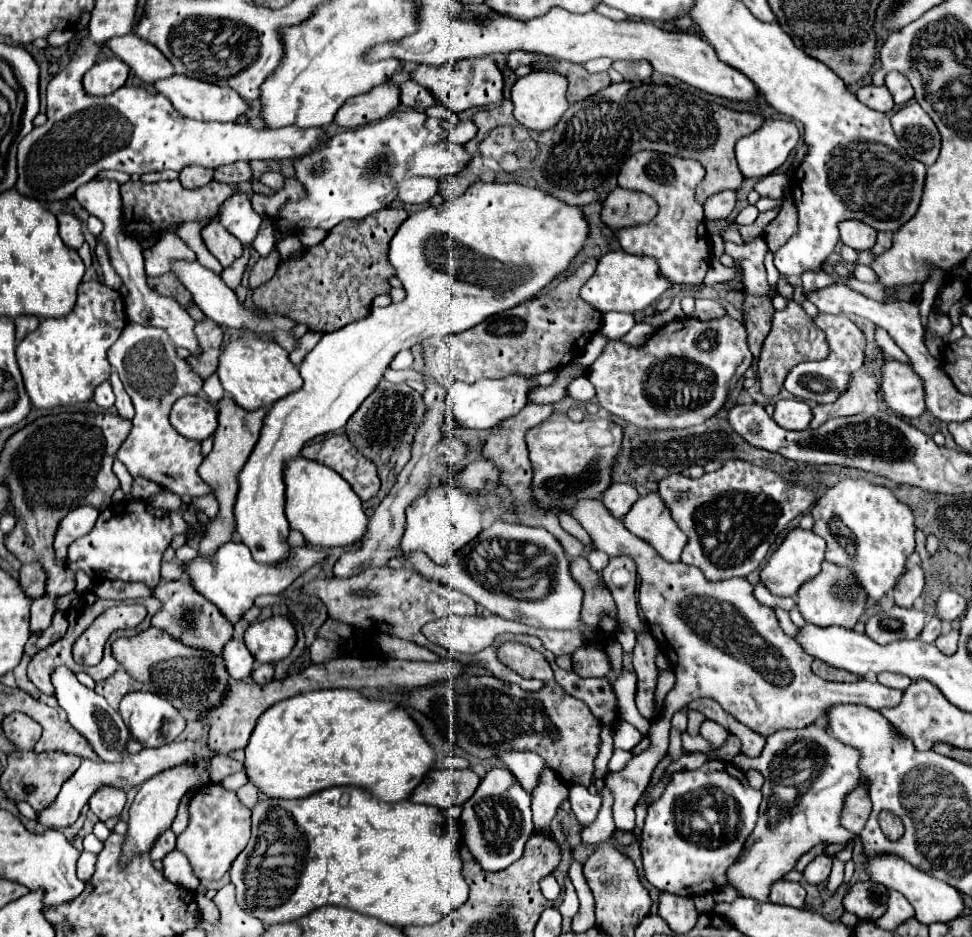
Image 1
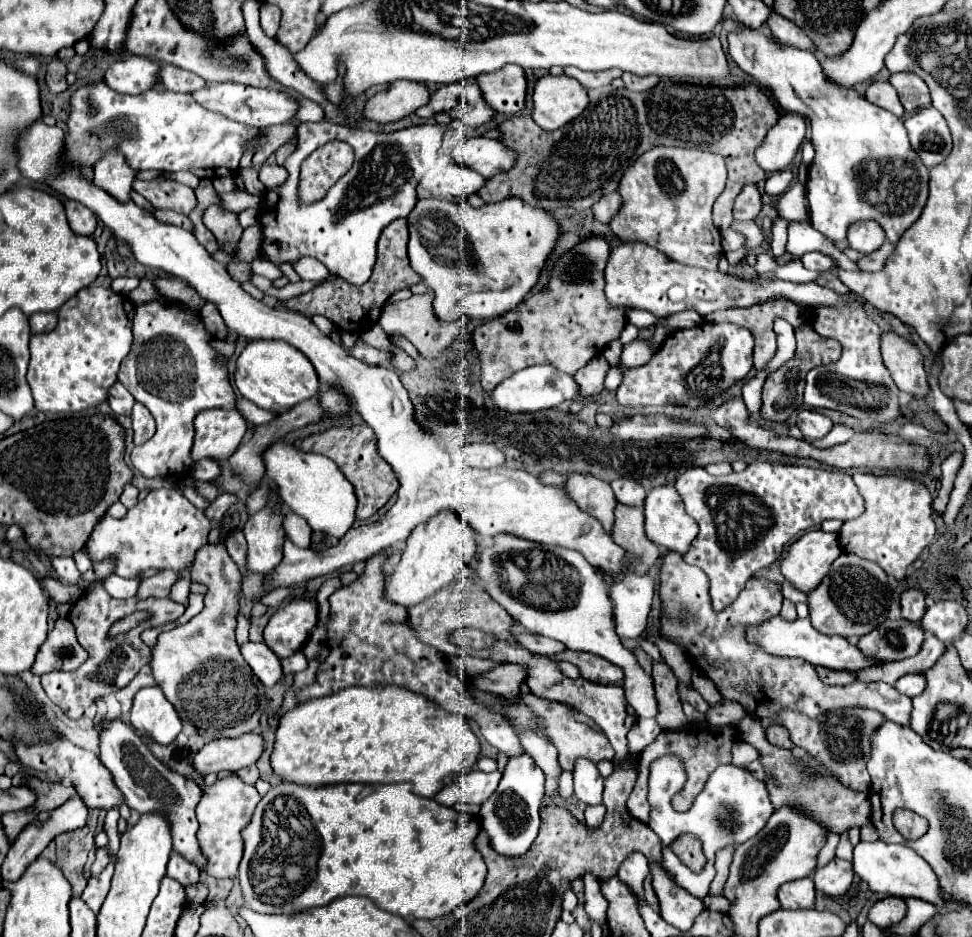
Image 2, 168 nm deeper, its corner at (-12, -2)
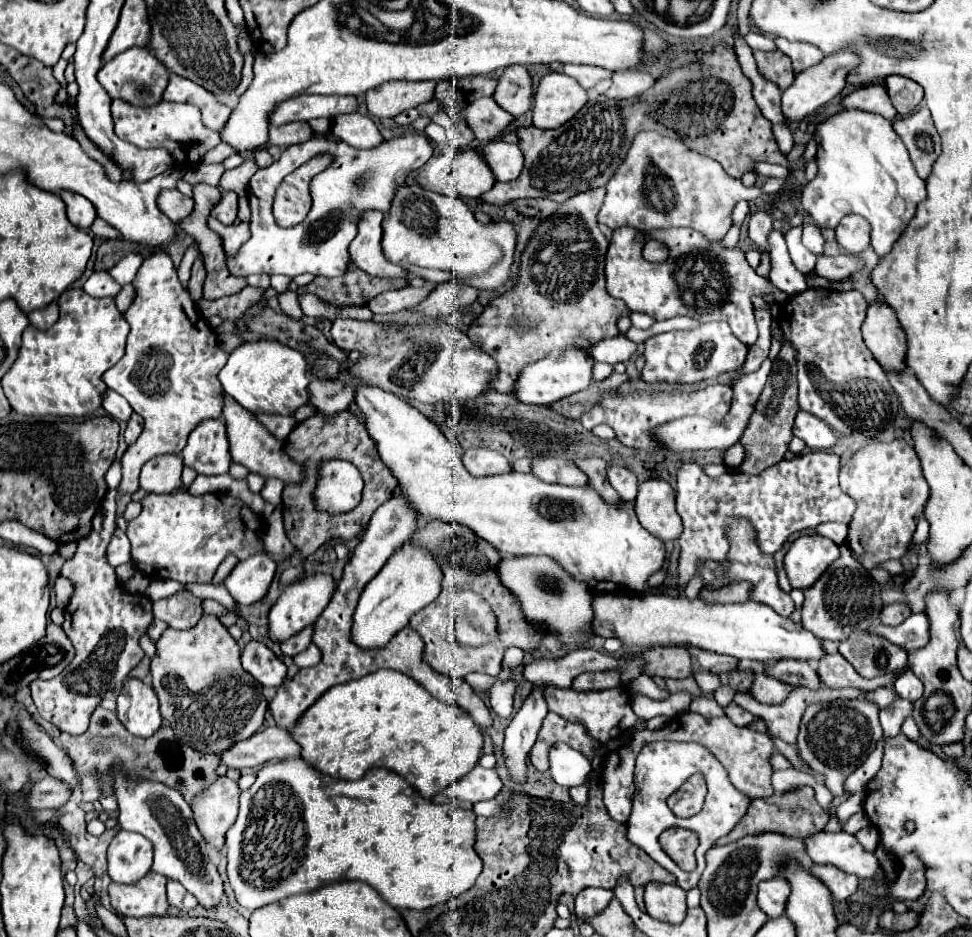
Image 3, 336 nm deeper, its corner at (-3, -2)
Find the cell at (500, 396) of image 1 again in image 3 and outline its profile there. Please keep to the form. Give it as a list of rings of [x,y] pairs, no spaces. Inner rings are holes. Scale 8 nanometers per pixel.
[[[560,350],[560,352],[552,352],[544,360],[528,364],[516,380],[514,396],[522,404],[552,406],[554,402],[584,390],[590,382],[592,382],[592,358],[590,358],[590,354],[586,350]]]

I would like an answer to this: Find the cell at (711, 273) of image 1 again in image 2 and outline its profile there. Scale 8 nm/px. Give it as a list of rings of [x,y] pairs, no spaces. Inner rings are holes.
[[[741,26],[741,34],[729,34],[729,54],[751,78],[767,86],[783,110],[803,112],[813,126],[815,160],[809,168],[807,192],[811,204],[811,226],[831,238],[845,240],[849,224],[857,220],[875,220],[883,226],[885,238],[897,244],[903,232],[921,216],[929,192],[929,170],[923,166],[919,154],[911,148],[903,120],[895,114],[867,102],[851,88],[833,86],[827,82],[817,58],[805,50],[783,46],[779,40],[769,40],[761,32]]]

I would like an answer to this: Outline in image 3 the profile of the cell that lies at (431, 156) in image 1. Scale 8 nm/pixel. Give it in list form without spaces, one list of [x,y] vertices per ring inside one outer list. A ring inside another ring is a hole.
[[[494,140],[494,142],[480,146],[478,152],[498,182],[510,182],[520,176],[524,158],[516,144],[506,144],[502,140]]]

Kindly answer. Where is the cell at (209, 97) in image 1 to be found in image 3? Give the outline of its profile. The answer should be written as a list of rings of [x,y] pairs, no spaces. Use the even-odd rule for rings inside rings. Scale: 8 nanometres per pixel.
[[[296,96],[276,104],[268,120],[272,126],[282,126],[296,120],[332,118],[348,112],[356,112],[354,96]]]

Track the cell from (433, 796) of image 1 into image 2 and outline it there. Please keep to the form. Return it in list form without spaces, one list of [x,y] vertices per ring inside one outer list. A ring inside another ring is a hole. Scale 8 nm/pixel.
[[[471,770],[465,776],[461,776],[457,782],[445,786],[435,800],[445,806],[453,806],[455,802],[467,802],[467,804],[483,804],[499,786],[501,772],[485,774],[481,770]]]

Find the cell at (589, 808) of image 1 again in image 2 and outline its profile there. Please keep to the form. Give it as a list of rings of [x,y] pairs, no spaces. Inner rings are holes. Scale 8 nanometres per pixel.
[[[577,758],[573,768],[575,796],[585,804],[601,804],[603,800],[603,778],[589,758]]]

